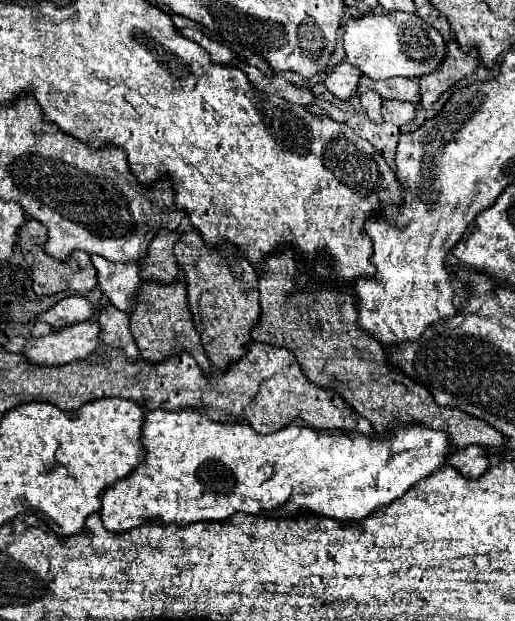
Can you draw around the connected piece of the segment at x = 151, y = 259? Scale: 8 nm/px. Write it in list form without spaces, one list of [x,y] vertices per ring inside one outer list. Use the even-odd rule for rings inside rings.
[[[161,230],[153,242],[149,244],[147,256],[141,260],[141,278],[153,280],[159,284],[173,284],[175,280],[183,280],[183,270],[173,258],[173,246],[181,240],[177,232]]]

